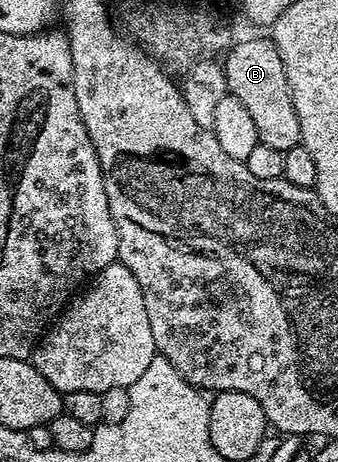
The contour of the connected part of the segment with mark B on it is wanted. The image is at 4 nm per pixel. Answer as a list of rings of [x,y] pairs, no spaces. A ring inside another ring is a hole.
[[[272,38],[244,42],[235,45],[223,59],[228,94],[239,97],[239,102],[248,110],[255,124],[257,142],[271,145],[271,149],[286,151],[301,142],[299,117],[291,101],[291,89],[287,85],[287,73],[283,73],[283,61]]]

